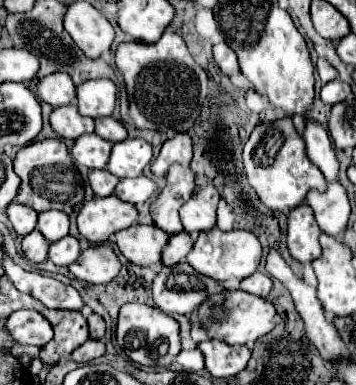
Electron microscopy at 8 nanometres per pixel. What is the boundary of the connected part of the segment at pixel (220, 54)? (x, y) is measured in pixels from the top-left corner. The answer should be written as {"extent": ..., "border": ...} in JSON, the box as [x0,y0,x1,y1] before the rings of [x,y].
{"extent":[214,43,240,75],"border":[[[226,43],[214,45],[214,61],[216,61],[216,65],[220,67],[220,71],[224,75],[232,75],[232,73],[238,73],[240,71],[236,53]]]}

